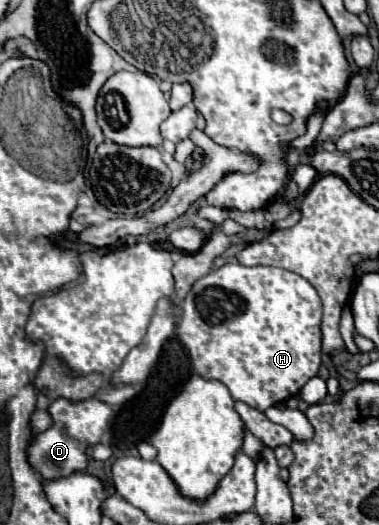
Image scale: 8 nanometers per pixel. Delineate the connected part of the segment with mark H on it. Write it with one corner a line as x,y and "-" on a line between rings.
225,264
213,272
209,272
207,276
199,278
191,292
185,296
183,300
183,316
179,320
179,328
177,328
177,334
179,334
179,340
183,342
183,346
187,348
191,360
193,360
193,368
195,372
205,378
205,380
219,380
223,382
233,400
241,400
253,408
259,408
261,412
265,412
267,408
271,406
277,406
277,404
283,404
285,400
289,400
291,396
299,394
299,390
303,388
303,384
317,376
317,370
321,366
321,316
323,316
323,308
321,308
321,298
317,294
317,290
305,280
301,278
299,274
295,272
289,272
289,270
283,270
283,268
271,268
271,266
255,266
255,268
247,268
247,266
241,266
241,264

